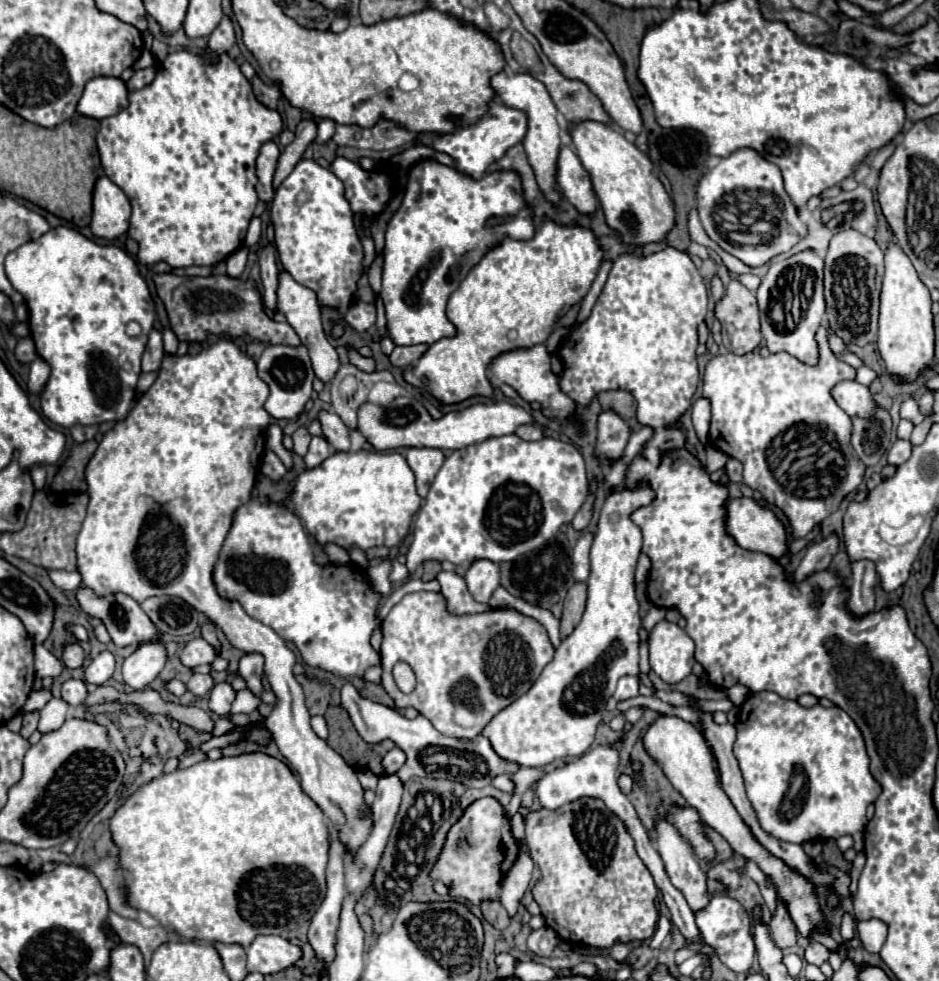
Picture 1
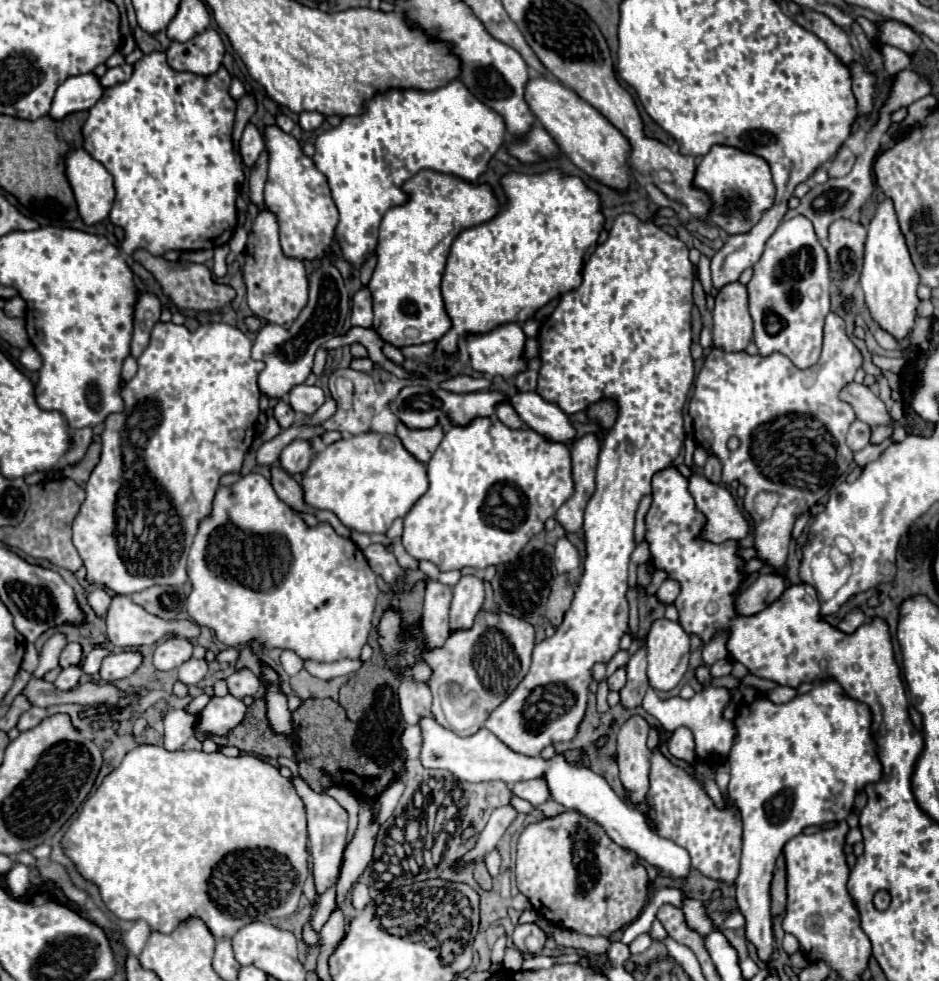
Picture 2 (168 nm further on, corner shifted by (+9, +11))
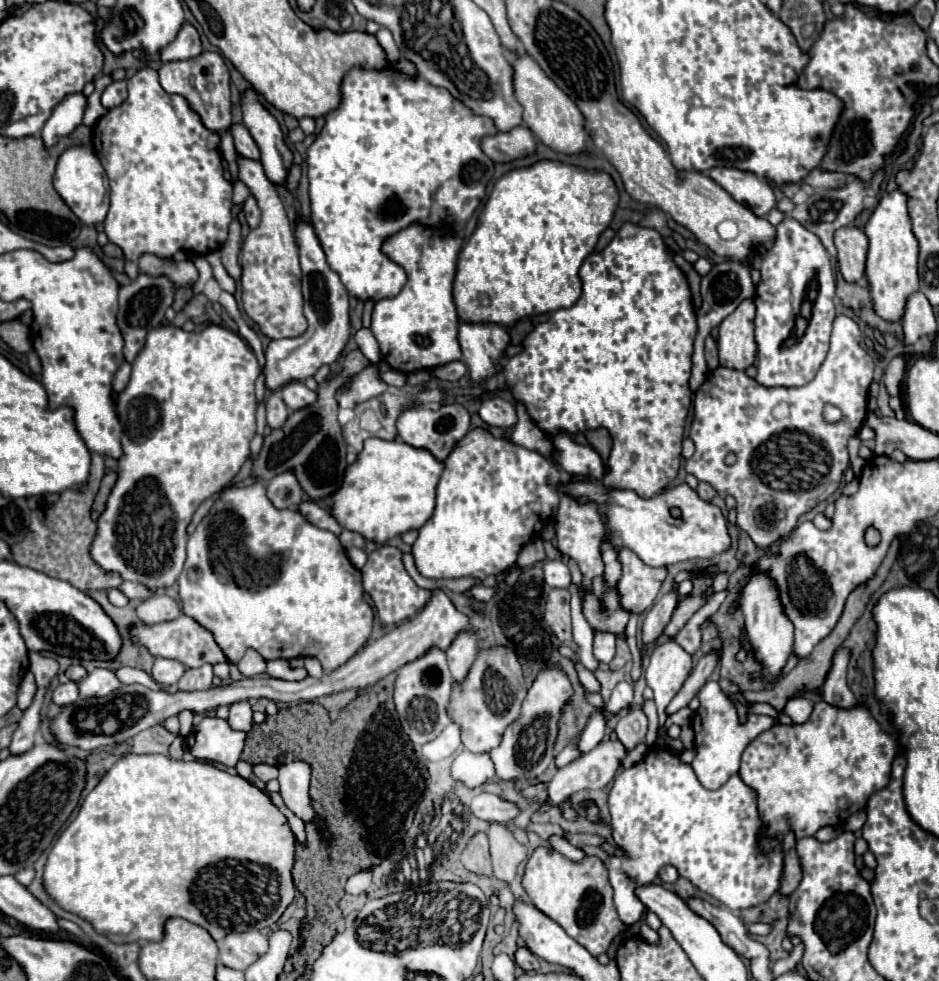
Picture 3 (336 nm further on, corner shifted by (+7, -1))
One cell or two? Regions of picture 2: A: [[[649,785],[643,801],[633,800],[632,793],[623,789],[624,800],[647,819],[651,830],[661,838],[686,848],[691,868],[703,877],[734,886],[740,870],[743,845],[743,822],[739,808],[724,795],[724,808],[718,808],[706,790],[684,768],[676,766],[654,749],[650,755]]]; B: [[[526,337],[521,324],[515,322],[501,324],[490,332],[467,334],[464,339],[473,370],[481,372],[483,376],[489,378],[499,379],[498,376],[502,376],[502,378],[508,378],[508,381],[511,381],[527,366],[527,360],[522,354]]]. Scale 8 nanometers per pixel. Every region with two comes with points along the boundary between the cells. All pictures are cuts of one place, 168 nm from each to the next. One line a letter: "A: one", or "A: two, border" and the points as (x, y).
A: one
B: one

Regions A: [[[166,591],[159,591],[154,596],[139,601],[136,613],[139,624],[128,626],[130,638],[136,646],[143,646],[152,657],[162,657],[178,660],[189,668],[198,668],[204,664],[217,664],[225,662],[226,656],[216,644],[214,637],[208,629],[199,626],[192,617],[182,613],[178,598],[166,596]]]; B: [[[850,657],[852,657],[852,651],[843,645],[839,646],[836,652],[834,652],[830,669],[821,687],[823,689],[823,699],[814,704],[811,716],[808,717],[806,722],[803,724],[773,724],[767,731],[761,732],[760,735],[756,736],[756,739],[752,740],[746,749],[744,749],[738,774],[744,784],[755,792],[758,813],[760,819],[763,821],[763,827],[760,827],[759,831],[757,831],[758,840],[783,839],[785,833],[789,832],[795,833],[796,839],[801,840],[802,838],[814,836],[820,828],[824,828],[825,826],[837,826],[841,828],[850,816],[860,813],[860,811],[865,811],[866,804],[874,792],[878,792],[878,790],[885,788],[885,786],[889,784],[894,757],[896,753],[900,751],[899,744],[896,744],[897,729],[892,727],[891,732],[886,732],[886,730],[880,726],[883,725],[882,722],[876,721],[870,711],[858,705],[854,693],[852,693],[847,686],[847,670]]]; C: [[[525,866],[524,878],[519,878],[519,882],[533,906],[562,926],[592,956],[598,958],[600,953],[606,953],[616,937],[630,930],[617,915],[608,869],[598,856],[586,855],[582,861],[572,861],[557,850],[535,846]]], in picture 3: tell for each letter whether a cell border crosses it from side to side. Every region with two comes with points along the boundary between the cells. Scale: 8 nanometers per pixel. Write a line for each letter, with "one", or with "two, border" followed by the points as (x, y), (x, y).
A: two, border (182, 613), (170, 621), (152, 624), (140, 622)
B: two, border (823, 698), (834, 706), (852, 707), (857, 705)
C: one

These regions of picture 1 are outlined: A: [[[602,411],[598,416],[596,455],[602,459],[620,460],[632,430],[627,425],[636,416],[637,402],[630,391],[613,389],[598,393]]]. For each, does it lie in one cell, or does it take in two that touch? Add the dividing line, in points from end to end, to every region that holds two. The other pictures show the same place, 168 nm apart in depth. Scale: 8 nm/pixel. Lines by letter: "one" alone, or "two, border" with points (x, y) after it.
A: two, border (602, 410), (610, 408), (627, 421)

